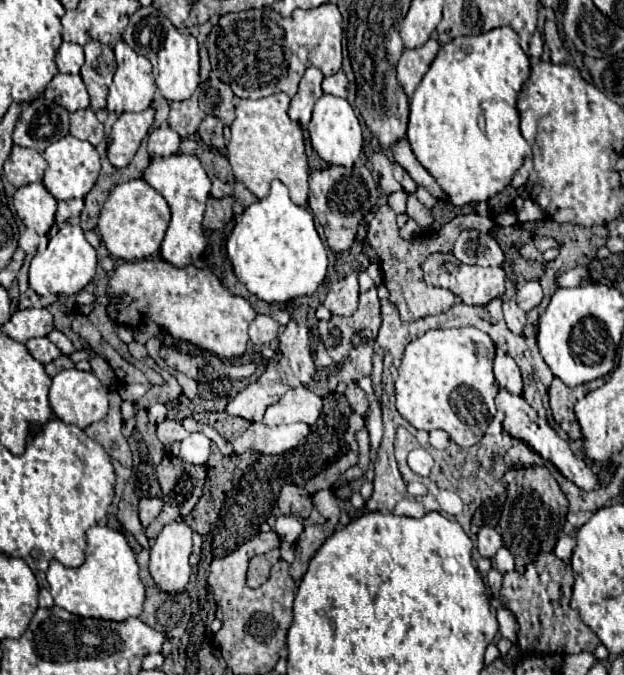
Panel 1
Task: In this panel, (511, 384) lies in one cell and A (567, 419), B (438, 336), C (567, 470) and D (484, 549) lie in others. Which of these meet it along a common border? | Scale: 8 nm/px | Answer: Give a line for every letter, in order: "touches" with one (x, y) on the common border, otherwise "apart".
A: apart
B: touches (494, 374)
C: touches (510, 392)
D: apart

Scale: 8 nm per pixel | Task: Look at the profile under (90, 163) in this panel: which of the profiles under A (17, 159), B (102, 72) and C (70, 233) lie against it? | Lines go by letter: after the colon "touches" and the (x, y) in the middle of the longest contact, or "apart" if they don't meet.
A: touches (46, 166)
B: apart
C: apart

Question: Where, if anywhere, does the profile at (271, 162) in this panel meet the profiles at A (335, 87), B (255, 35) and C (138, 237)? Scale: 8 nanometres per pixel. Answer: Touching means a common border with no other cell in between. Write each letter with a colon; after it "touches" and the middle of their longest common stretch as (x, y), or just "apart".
A: apart
B: touches (271, 95)
C: apart

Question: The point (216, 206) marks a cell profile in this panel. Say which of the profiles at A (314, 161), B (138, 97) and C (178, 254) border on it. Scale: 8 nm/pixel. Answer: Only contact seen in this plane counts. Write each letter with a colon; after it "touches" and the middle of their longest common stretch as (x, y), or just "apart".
A: apart
B: apart
C: touches (203, 216)

